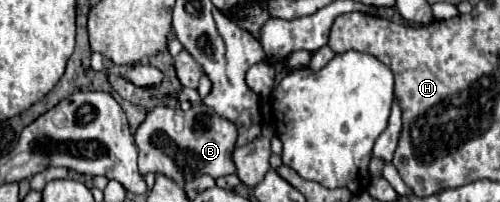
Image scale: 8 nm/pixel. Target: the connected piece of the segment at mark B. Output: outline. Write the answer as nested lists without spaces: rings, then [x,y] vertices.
[[[157,105],[147,113],[145,121],[139,125],[135,133],[135,143],[139,147],[139,171],[147,173],[163,173],[183,185],[203,173],[213,179],[235,173],[233,151],[237,145],[237,127],[229,123],[229,119],[221,119],[211,107],[193,105],[189,111],[181,111]]]

